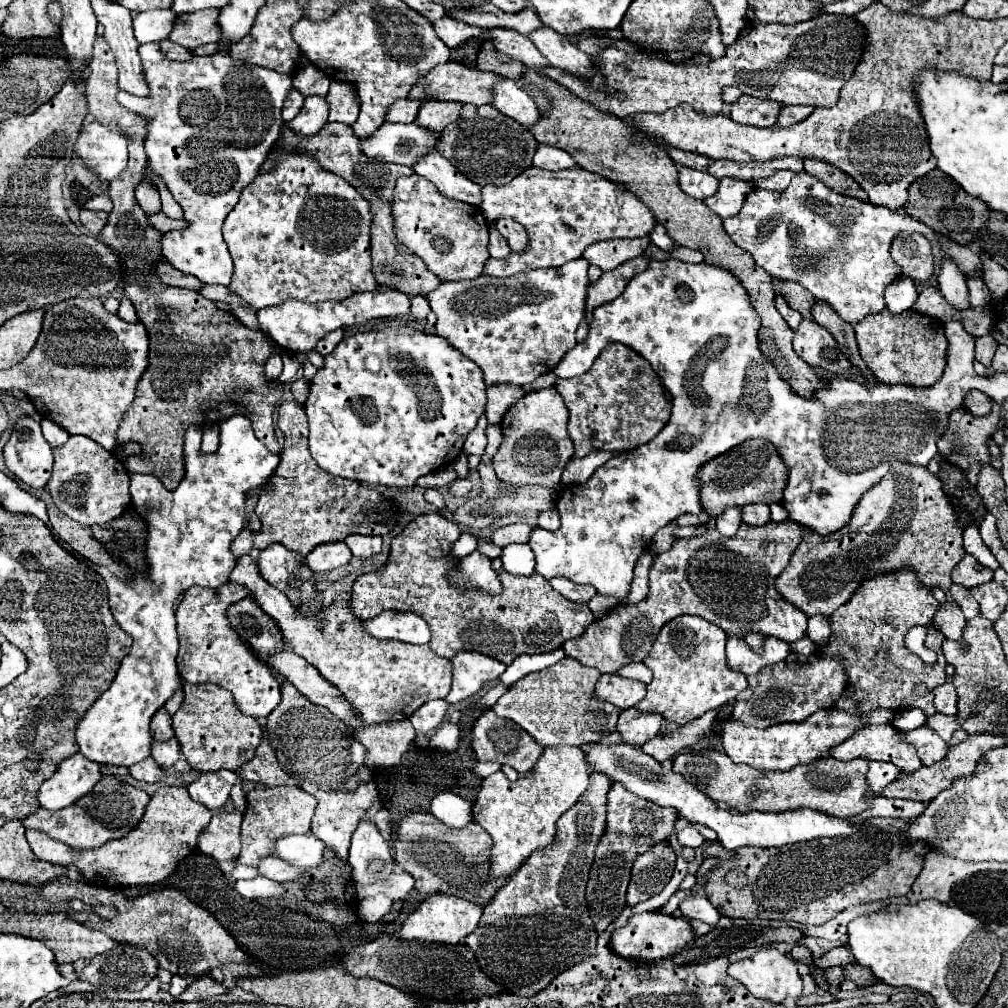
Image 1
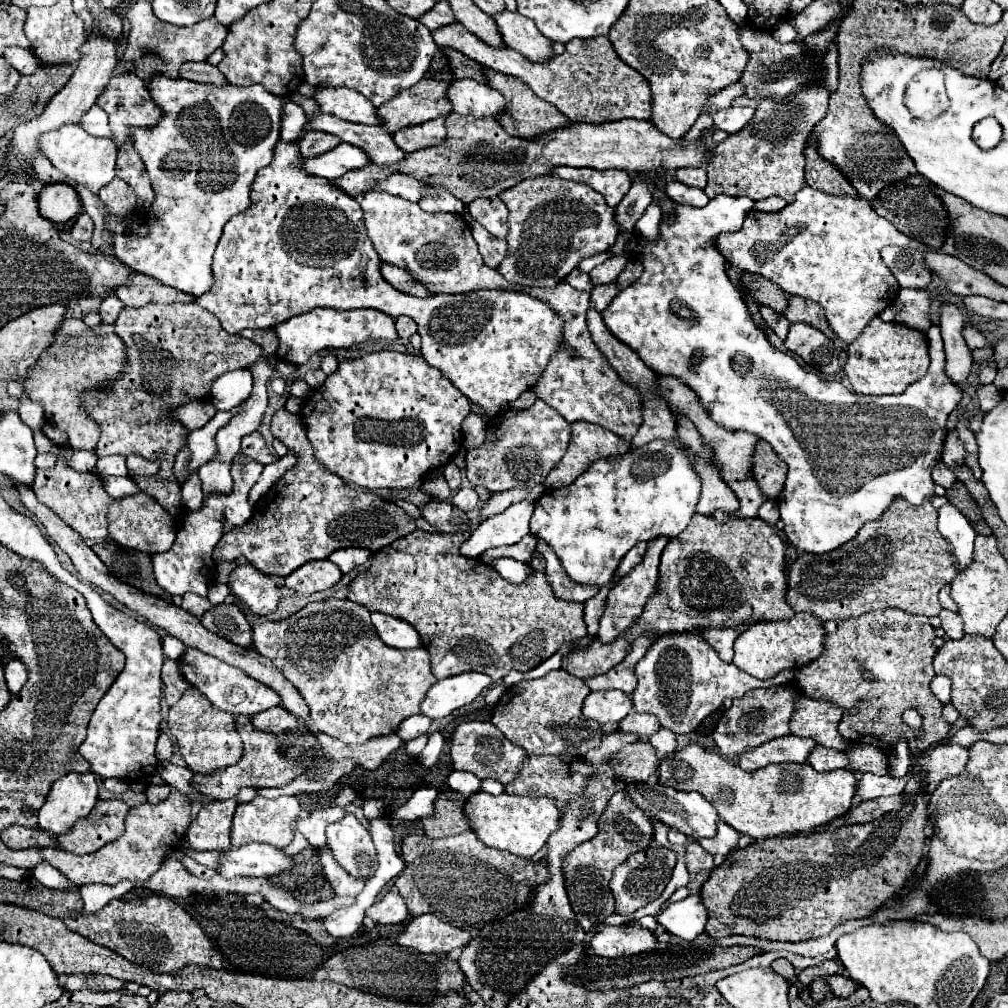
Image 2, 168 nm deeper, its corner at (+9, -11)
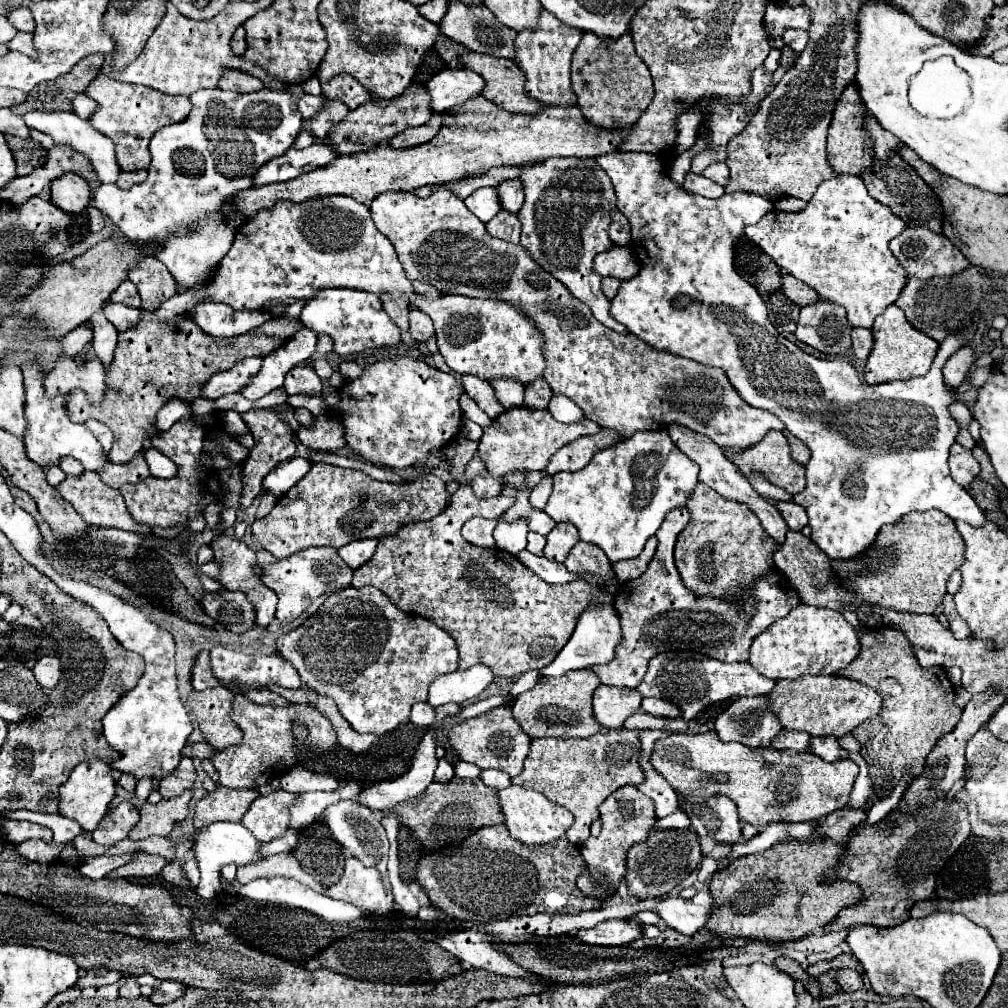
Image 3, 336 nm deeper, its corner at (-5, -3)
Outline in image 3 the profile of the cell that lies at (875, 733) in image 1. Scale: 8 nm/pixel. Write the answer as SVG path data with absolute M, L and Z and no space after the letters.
M832 736L824 738L812 738L812 752L820 756L824 762L836 762L842 756L842 748Z

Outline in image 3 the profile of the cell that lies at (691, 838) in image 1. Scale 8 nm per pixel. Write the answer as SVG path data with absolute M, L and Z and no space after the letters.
M678 810L678 812L670 814L668 818L656 820L656 826L660 826L660 828L672 828L672 830L686 830L686 828L690 828L690 818L682 810Z

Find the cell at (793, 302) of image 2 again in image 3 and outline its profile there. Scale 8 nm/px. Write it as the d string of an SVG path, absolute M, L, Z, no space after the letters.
M782 274L782 292L800 308L810 306L812 302L818 302L820 296L816 294L816 290L812 290L810 286L806 286L804 282L800 282L798 278L792 278L790 274Z

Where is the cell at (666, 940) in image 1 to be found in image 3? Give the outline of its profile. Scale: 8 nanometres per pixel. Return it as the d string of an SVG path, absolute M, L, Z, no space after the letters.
M606 920L590 930L576 932L576 938L584 944L622 946L642 938L642 924L632 924L630 920Z

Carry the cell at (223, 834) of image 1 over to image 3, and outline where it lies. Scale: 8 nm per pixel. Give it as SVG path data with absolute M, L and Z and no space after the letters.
M218 786L206 798L196 802L194 826L200 830L214 822L240 822L240 818L246 814L248 806L258 796L260 794L256 790L248 790L248 788L234 790L234 788Z

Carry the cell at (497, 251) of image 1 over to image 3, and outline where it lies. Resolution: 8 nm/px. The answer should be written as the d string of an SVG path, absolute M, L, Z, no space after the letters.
M498 214L486 224L486 230L506 242L518 244L520 242L520 220L514 214Z

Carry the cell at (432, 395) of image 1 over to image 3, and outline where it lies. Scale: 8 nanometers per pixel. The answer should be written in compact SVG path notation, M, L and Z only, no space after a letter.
M410 356L386 358L374 364L366 364L358 378L346 380L338 388L340 400L336 406L330 408L330 416L342 422L346 446L352 448L354 454L362 456L372 464L400 470L408 466L426 464L432 450L440 450L460 434L464 414L460 410L458 400L462 394L464 388L452 374L432 368L422 358L410 358Z

